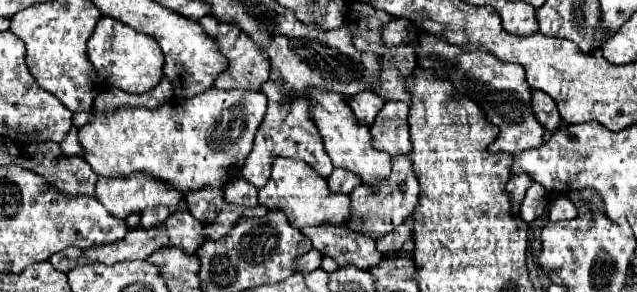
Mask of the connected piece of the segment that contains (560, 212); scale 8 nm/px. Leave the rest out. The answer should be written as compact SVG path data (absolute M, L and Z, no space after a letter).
M558 195L550 207L550 221L562 221L562 219L574 219L578 215L576 205L566 197L566 195Z

